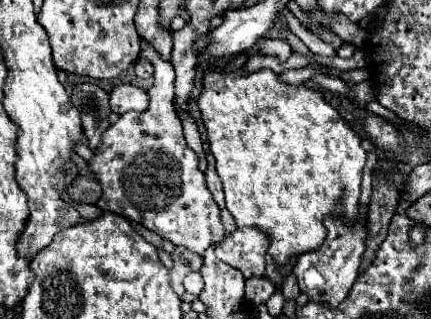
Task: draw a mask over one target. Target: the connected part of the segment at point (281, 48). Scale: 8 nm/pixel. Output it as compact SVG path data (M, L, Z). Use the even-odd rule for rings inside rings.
M263 36L263 38L257 40L257 50L259 50L261 56L275 56L275 58L279 58L281 64L285 64L289 60L291 52L293 52L291 46L285 40L267 38L267 36Z

